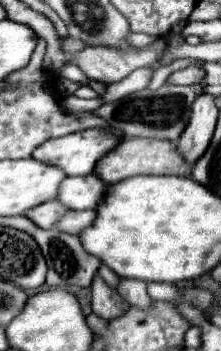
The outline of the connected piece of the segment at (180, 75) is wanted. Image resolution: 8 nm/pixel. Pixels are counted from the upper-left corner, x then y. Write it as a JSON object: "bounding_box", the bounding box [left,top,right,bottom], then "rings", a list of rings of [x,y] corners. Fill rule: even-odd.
{"bounding_box":[171,66,205,84],"rings":[[[189,66],[183,70],[177,70],[171,74],[171,82],[173,84],[199,84],[199,80],[205,76],[205,70],[199,66]]]}

